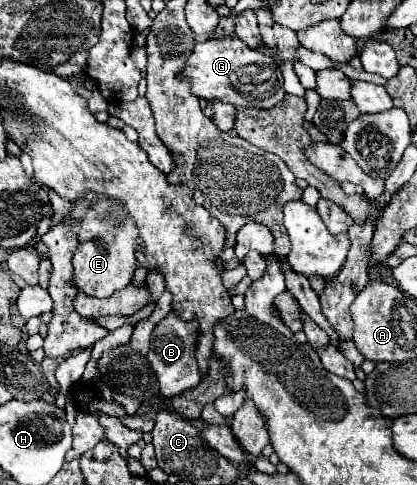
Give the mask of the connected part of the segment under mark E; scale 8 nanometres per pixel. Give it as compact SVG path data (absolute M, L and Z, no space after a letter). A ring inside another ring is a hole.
M88 191L84 201L74 203L74 211L70 215L78 221L80 227L80 245L72 259L72 285L90 297L110 297L114 291L128 287L136 271L134 253L138 249L138 231L132 219L124 215L124 207L114 199ZM116 221L118 225L114 227Z

